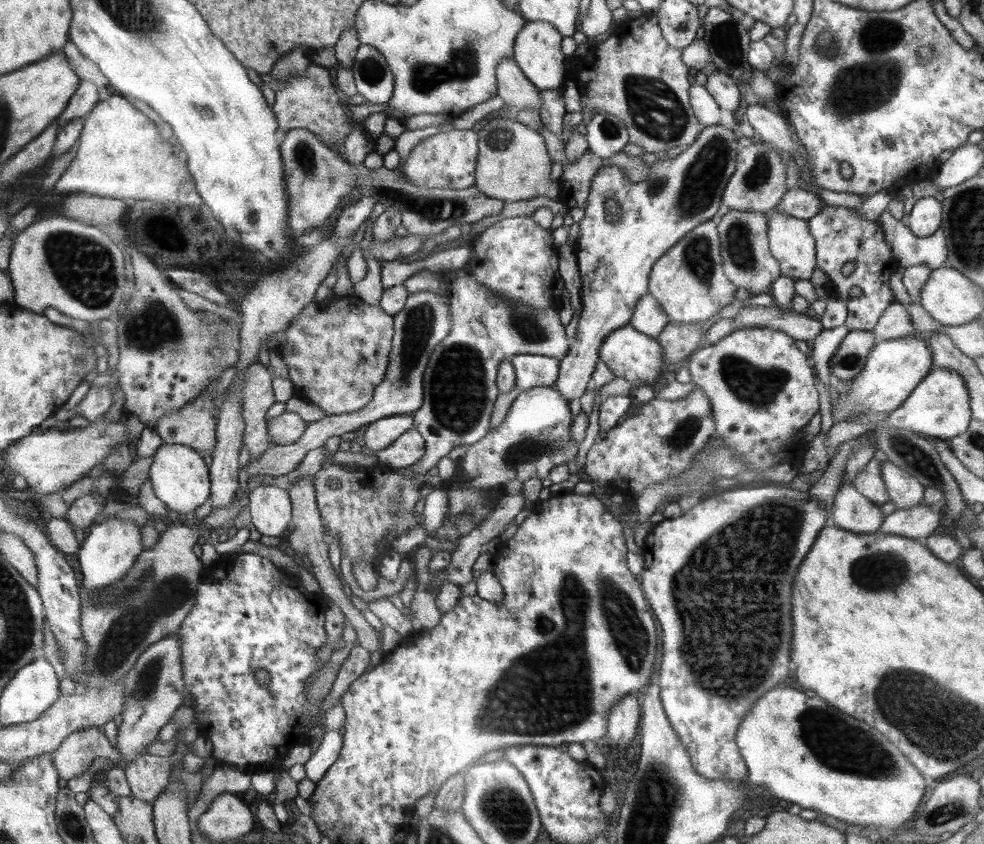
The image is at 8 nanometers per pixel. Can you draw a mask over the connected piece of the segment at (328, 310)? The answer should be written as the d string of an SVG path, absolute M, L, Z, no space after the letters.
M333 296L328 303L310 302L292 319L284 331L286 342L277 348L288 367L289 379L297 395L320 407L328 416L347 415L364 408L372 400L374 390L384 378L388 366L394 334L393 317L383 312L379 305L366 304L362 299L358 312L358 299Z

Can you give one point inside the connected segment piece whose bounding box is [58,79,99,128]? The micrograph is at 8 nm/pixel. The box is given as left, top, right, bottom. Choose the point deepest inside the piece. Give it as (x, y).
(81, 103)

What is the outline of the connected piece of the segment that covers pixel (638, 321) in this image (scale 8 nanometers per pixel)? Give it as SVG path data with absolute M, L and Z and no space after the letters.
M649 293L638 299L629 326L642 334L656 338L670 323L660 303Z

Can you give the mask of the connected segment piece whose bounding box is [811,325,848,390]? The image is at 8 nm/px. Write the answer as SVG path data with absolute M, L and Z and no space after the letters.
M840 326L834 329L823 329L817 334L814 340L814 349L811 360L814 360L814 370L818 374L817 378L830 389L830 380L833 378L830 372L830 359L834 356L844 337L848 334L846 326Z

